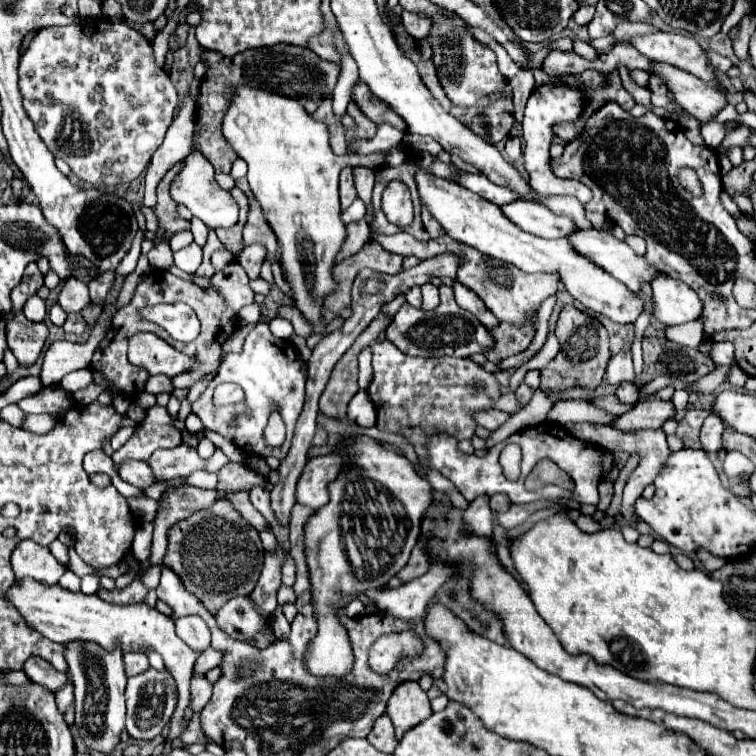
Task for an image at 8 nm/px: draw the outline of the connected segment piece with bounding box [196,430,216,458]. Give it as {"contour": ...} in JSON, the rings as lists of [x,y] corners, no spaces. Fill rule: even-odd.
{"contour":[[[202,430],[202,438],[200,438],[200,444],[198,444],[198,454],[202,456],[202,458],[210,458],[212,456],[212,452],[216,450],[214,448],[214,444],[208,440],[208,436],[206,436],[206,430]]]}

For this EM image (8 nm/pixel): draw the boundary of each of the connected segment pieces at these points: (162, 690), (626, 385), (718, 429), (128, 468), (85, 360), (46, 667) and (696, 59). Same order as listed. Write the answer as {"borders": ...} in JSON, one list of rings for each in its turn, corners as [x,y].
{"borders":[[[[148,668],[146,672],[128,678],[126,730],[128,730],[130,738],[134,738],[134,740],[152,740],[152,738],[156,738],[162,732],[162,728],[170,722],[172,712],[176,708],[176,702],[178,702],[176,682],[174,682],[172,674],[166,668],[164,670]]],[[[622,382],[622,384],[618,384],[616,396],[618,396],[618,400],[624,402],[624,404],[636,404],[640,394],[638,394],[638,388],[636,388],[632,382]]],[[[711,413],[702,425],[702,446],[706,446],[708,452],[716,452],[722,448],[722,432],[724,432],[721,418]]],[[[126,460],[118,466],[118,474],[124,482],[128,482],[136,488],[146,488],[146,486],[154,484],[154,478],[150,476],[150,466],[146,462]]],[[[108,306],[104,310],[104,314],[100,316],[98,326],[92,330],[90,338],[86,344],[76,344],[70,340],[60,340],[60,342],[52,342],[52,346],[48,348],[48,352],[44,354],[44,370],[40,374],[40,378],[44,376],[44,386],[54,386],[60,384],[60,380],[80,368],[90,368],[90,360],[94,350],[98,348],[98,344],[102,342],[100,336],[102,328],[106,324],[106,320],[110,318],[110,314],[114,312],[114,306]]],[[[32,656],[30,660],[26,660],[24,664],[24,672],[28,674],[30,680],[46,686],[48,690],[56,692],[60,690],[62,686],[70,684],[70,676],[64,674],[64,672],[58,672],[50,662],[38,658],[38,656]]],[[[652,32],[646,36],[630,38],[630,44],[642,52],[652,62],[666,62],[680,70],[686,70],[710,84],[714,84],[722,94],[724,90],[718,86],[714,70],[706,64],[704,48],[688,34],[678,32]]]]}

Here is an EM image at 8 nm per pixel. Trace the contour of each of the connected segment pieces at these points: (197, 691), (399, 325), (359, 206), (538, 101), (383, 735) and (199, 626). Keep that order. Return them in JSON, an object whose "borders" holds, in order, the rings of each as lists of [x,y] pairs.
{"borders":[[[[192,674],[192,686],[190,686],[190,708],[194,712],[200,712],[204,704],[212,696],[212,684],[206,680],[204,674]]],[[[444,284],[440,286],[440,306],[430,312],[416,310],[404,302],[396,312],[396,316],[392,318],[390,326],[386,328],[386,338],[394,342],[394,346],[404,354],[422,358],[442,358],[442,356],[466,358],[476,352],[484,354],[486,348],[490,348],[488,330],[476,320],[474,314],[456,304],[452,288]]],[[[356,198],[356,200],[352,202],[352,206],[342,212],[342,222],[344,222],[344,224],[350,224],[350,222],[356,222],[356,220],[362,220],[364,214],[366,214],[366,208],[364,208],[362,200]]],[[[566,84],[560,86],[540,86],[532,92],[528,104],[526,104],[526,116],[524,116],[524,140],[526,140],[526,148],[524,148],[524,168],[528,172],[528,182],[534,188],[534,192],[542,194],[542,196],[576,196],[582,204],[590,200],[590,188],[586,188],[582,182],[578,180],[562,180],[556,178],[550,167],[550,144],[554,138],[554,126],[560,122],[576,122],[586,106],[586,92],[578,90],[578,88],[568,88]]],[[[384,714],[384,716],[380,716],[376,722],[374,722],[374,728],[372,728],[372,732],[368,734],[368,738],[366,738],[376,750],[388,750],[390,754],[394,752],[394,748],[396,748],[396,738],[394,738],[394,726],[392,726],[392,722],[390,722],[390,718]]],[[[184,616],[174,618],[176,634],[194,650],[204,652],[210,646],[210,630],[200,616]]]]}

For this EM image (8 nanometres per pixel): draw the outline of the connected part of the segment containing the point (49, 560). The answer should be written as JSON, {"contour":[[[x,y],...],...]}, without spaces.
{"contour":[[[22,540],[22,544],[18,544],[18,548],[12,552],[12,568],[16,578],[32,576],[34,580],[46,584],[56,584],[66,572],[46,546],[40,546],[32,540]]]}

